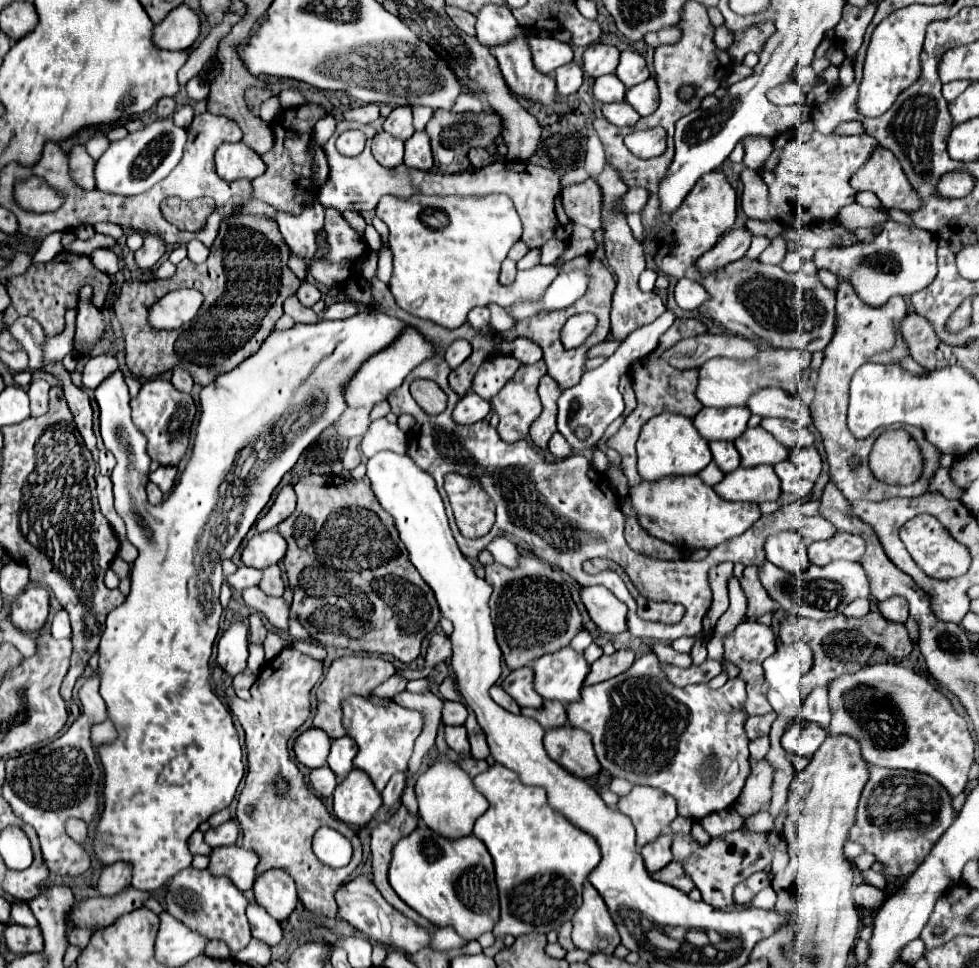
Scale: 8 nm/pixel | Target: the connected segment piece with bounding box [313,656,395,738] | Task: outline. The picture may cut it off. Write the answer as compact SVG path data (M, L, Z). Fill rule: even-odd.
M343 656L343 658L337 658L331 664L325 680L321 682L321 686L317 690L319 706L317 706L317 714L313 718L313 726L325 730L331 738L345 736L345 728L341 724L341 700L345 696L353 694L355 688L375 688L393 674L395 674L393 662L389 662L381 656Z

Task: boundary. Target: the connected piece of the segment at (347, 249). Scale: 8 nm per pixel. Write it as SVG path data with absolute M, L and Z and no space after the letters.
M327 208L325 210L325 256L331 262L339 262L343 258L359 258L367 250L367 244L361 234L357 234L343 216Z

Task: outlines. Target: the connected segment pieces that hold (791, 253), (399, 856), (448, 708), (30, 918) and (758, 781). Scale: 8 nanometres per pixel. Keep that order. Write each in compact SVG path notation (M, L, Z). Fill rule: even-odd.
M787 250L783 262L781 262L781 268L787 270L787 272L795 272L803 266L803 258L797 254L797 250Z
M425 826L413 830L397 842L393 850L389 882L407 906L437 928L451 926L467 942L493 930L499 920L493 860L485 844L473 834L459 840L447 840Z
M445 700L443 706L443 724L463 724L467 718L467 708L461 702Z
M15 902L13 912L11 912L11 922L21 924L21 926L35 926L37 918L33 916L31 908L27 902Z
M752 757L749 760L751 774L735 804L735 810L745 818L759 812L771 800L771 782L773 782L773 768L765 760L761 760L761 764L757 764L757 760Z

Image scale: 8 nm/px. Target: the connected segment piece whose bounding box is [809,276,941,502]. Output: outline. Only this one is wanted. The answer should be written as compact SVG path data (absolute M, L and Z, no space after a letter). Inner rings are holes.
M837 276L837 282L839 284L835 290L837 292L835 334L833 334L831 342L827 344L827 348L823 350L825 358L823 358L821 368L819 368L819 378L815 384L813 402L809 406L813 420L815 420L815 428L819 430L821 438L823 438L827 462L831 466L831 480L847 500L875 500L875 502L879 502L879 500L895 498L895 496L921 496L927 490L929 478L939 468L941 454L937 452L937 448L931 448L931 444L925 440L925 436L919 428L905 428L905 430L913 436L919 450L927 452L923 474L913 484L889 486L889 484L879 482L869 470L869 452L873 448L877 434L869 436L869 440L863 442L863 440L857 440L845 424L845 412L847 412L847 404L849 404L849 380L853 378L853 372L865 362L877 362L877 364L893 364L895 362L897 364L903 356L909 354L905 348L905 342L899 338L899 332L897 332L897 324L907 314L907 304L901 296L895 296L895 298L889 298L887 304L873 308L873 306L865 304L855 294L855 290L847 278ZM853 454L861 456L861 468L857 472L849 470L849 456L853 456Z

